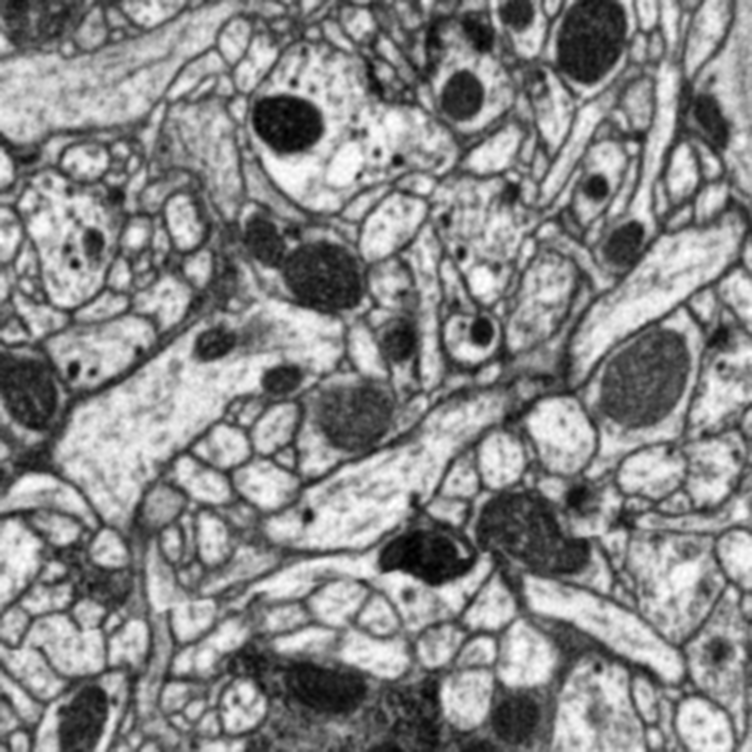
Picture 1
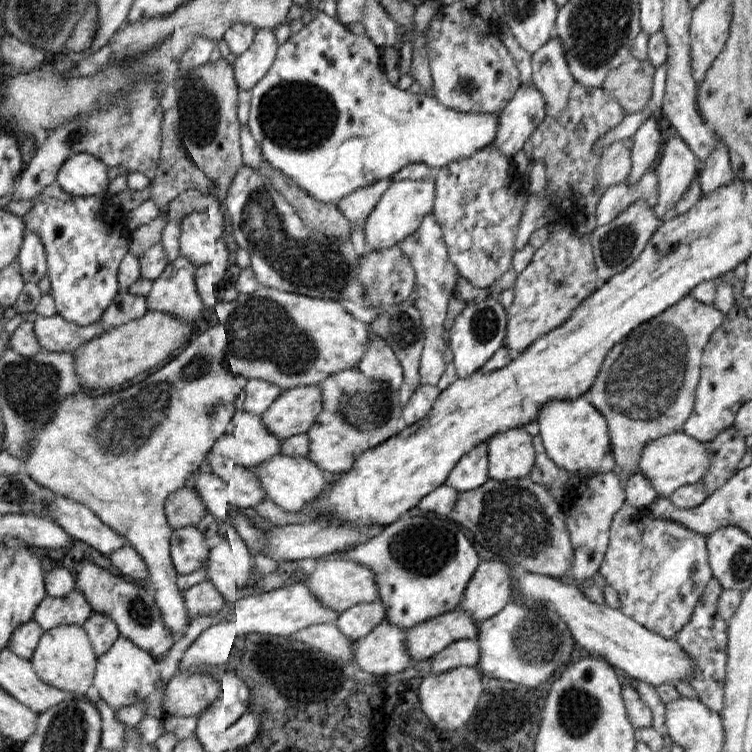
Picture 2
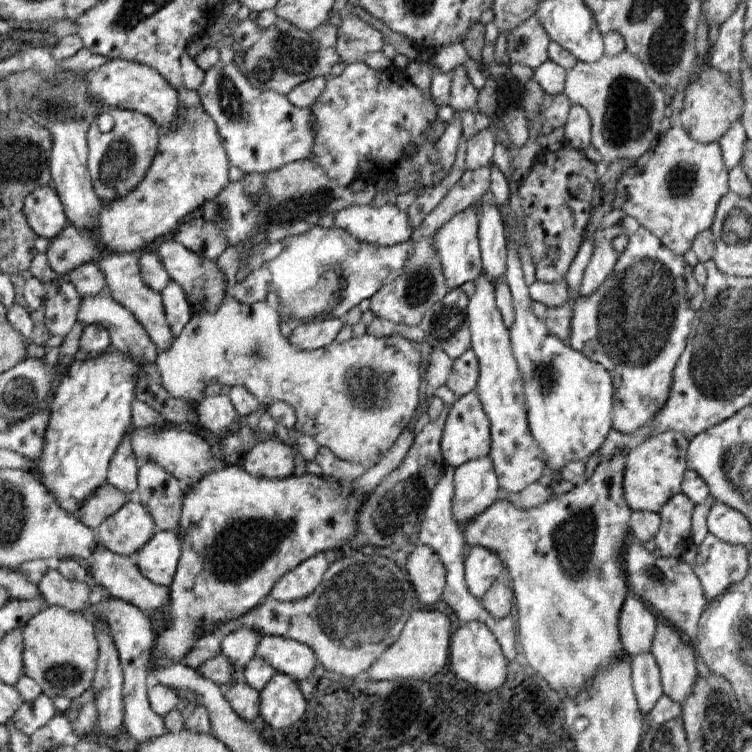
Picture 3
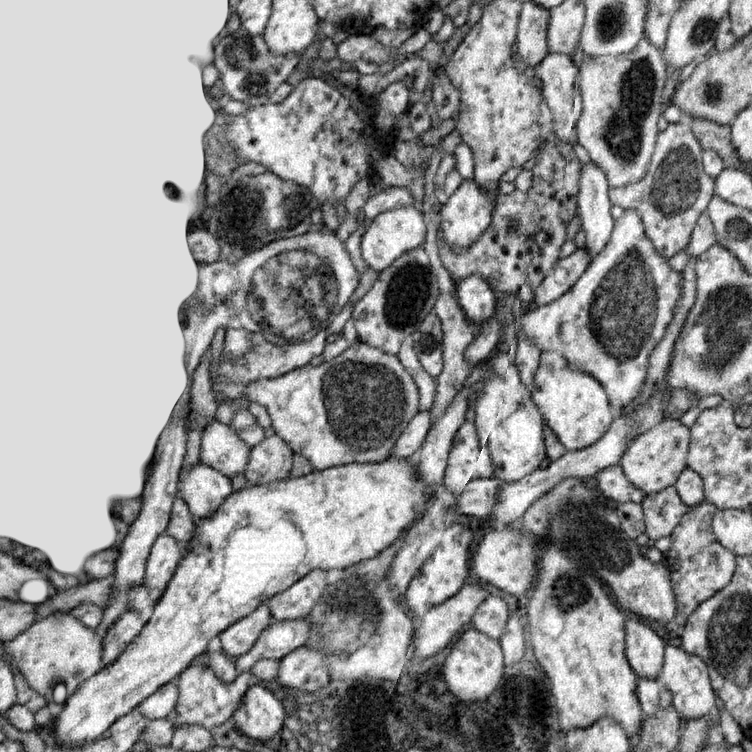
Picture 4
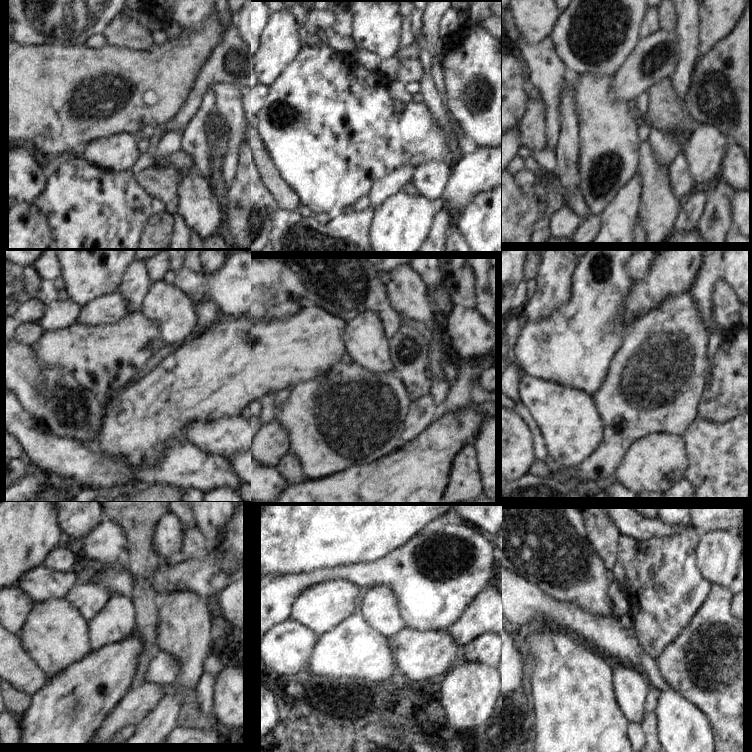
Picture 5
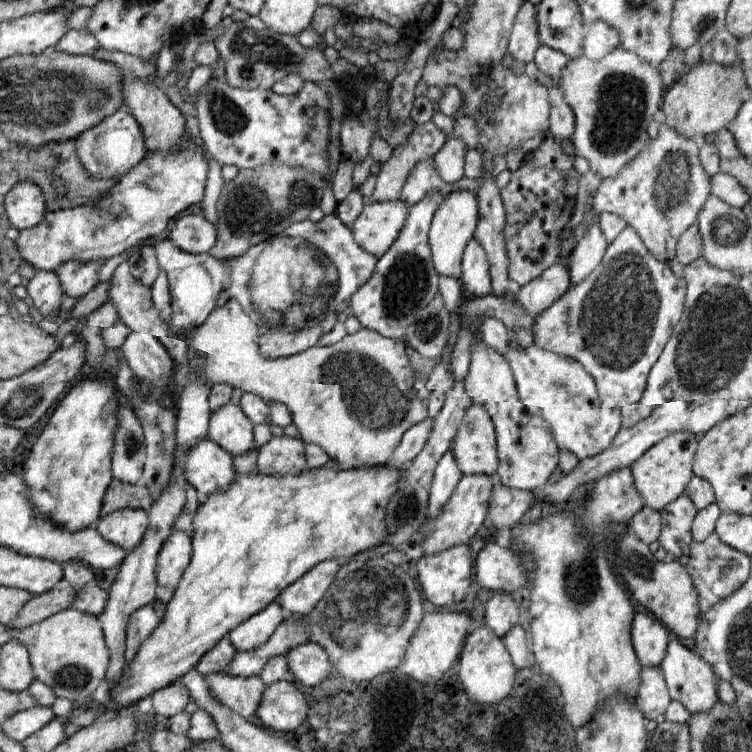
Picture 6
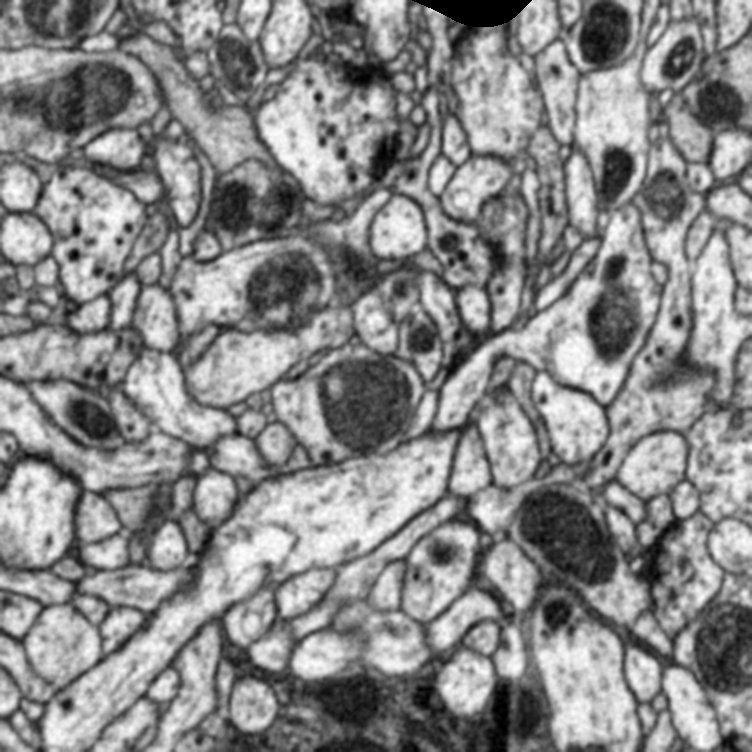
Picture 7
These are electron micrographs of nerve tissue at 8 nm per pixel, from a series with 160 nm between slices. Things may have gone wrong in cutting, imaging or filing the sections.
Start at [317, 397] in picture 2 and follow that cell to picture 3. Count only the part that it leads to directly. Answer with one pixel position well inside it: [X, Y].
[271, 459]

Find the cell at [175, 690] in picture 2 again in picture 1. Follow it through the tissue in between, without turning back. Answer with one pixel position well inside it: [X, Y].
[176, 693]

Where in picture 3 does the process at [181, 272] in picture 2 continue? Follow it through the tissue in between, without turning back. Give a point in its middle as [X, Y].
[123, 271]

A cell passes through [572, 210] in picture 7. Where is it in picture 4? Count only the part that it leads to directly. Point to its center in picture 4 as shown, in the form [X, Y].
[593, 197]

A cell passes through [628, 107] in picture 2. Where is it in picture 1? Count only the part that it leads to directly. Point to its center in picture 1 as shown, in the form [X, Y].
[638, 100]

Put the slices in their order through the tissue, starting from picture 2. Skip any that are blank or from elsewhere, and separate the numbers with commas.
2, 1, 5, 7, 4, 6, 3

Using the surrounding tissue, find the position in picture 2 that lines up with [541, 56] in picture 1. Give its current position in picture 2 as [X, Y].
[550, 43]

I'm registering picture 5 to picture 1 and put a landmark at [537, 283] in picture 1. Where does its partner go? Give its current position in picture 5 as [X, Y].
[543, 276]

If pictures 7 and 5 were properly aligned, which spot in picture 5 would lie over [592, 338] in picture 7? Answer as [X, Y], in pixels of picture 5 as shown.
[588, 333]

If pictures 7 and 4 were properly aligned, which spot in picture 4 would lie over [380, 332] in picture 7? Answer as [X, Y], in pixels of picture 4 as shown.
[378, 340]

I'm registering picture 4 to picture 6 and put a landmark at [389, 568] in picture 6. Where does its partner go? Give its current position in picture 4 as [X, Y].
[377, 575]

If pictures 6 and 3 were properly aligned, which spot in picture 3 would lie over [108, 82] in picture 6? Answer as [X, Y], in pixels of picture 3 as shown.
[118, 83]

